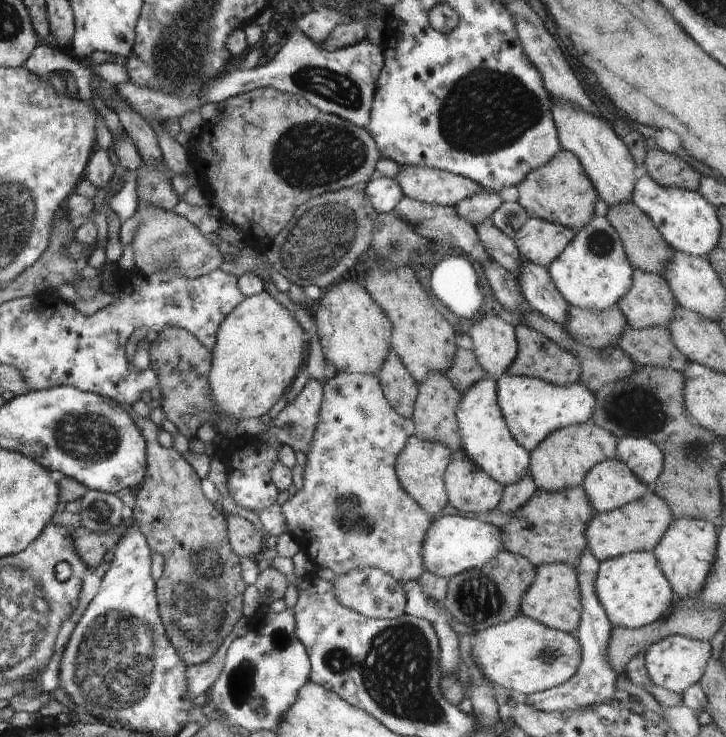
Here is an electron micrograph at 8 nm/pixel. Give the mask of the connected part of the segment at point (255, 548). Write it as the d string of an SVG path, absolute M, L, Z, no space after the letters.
M225 514L232 550L241 558L256 558L265 549L265 537L256 526L240 515Z

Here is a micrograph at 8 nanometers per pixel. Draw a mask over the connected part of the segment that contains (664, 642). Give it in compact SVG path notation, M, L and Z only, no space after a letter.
M670 634L666 638L660 638L658 642L649 646L644 655L648 676L656 686L662 686L682 695L688 686L696 684L702 678L704 668L710 660L710 648L709 642L702 642L680 634Z

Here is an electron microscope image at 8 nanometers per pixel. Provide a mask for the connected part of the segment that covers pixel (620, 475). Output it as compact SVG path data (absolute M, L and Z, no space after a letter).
M615 458L592 466L584 476L582 488L590 498L595 513L622 508L628 502L652 491L651 487L642 484L634 476L626 464Z

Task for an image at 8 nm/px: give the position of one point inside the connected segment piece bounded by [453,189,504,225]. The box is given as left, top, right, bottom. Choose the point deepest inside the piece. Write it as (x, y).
(475, 209)

